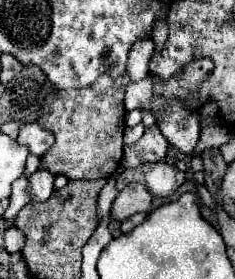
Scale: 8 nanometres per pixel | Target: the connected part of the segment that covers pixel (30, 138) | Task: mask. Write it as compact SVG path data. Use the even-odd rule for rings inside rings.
M34 121L34 123L22 123L20 135L18 135L18 143L28 145L30 153L42 157L54 145L54 133L48 131L48 129L44 129L38 121Z

